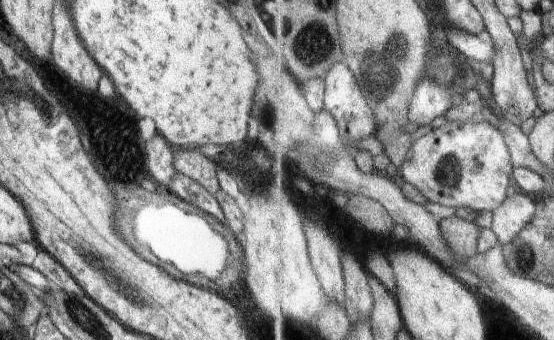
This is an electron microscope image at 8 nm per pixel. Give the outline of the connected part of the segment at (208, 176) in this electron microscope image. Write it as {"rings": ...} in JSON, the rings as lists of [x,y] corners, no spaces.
{"rings":[[[175,149],[173,164],[178,173],[184,173],[190,179],[198,181],[214,196],[218,193],[218,189],[221,189],[216,173],[217,165],[206,159],[199,149]]]}

